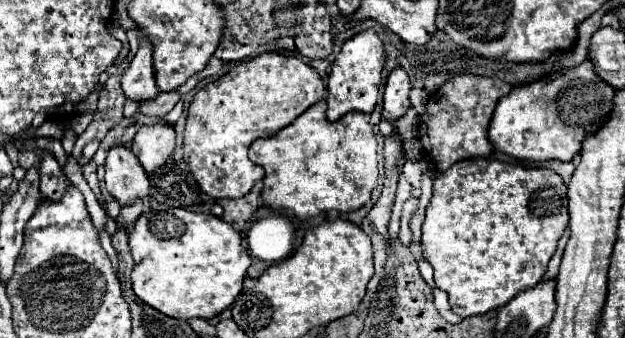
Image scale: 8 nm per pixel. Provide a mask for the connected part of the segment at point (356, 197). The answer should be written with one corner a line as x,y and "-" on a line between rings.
317,101
291,125
249,147
249,159
265,169
263,201
271,209
291,211
299,219
321,211
355,211
363,207
377,185
377,141
365,113
351,111
331,123
325,117
327,101

